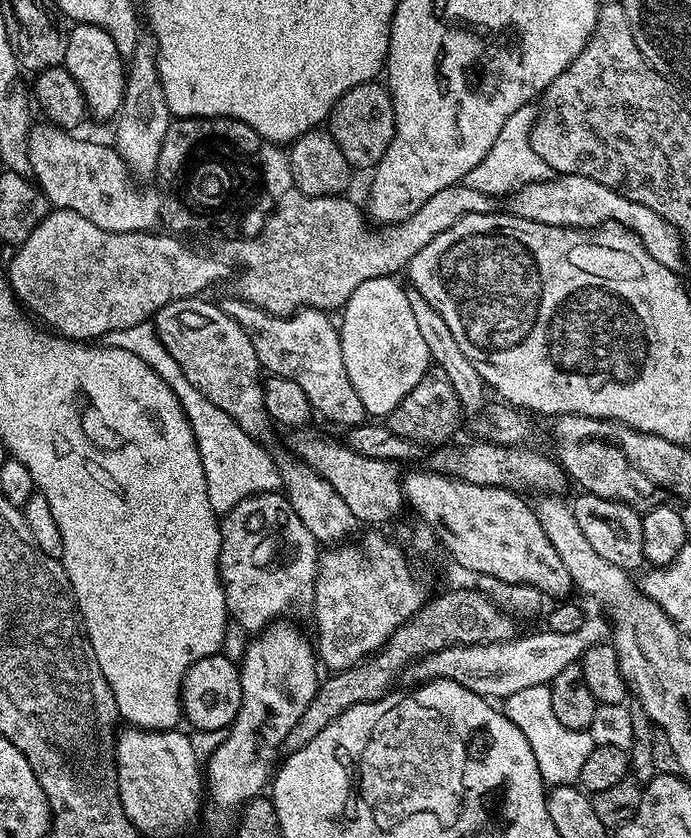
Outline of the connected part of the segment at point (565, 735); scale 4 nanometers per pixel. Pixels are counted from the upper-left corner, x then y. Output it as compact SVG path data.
M548 684L519 690L503 701L502 711L526 736L526 742L534 752L534 762L538 764L538 770L542 774L545 785L576 784L582 774L586 757L597 745L592 741L592 736L587 730L570 730L570 726L562 726L562 722L558 722L550 702L551 693L551 687Z

